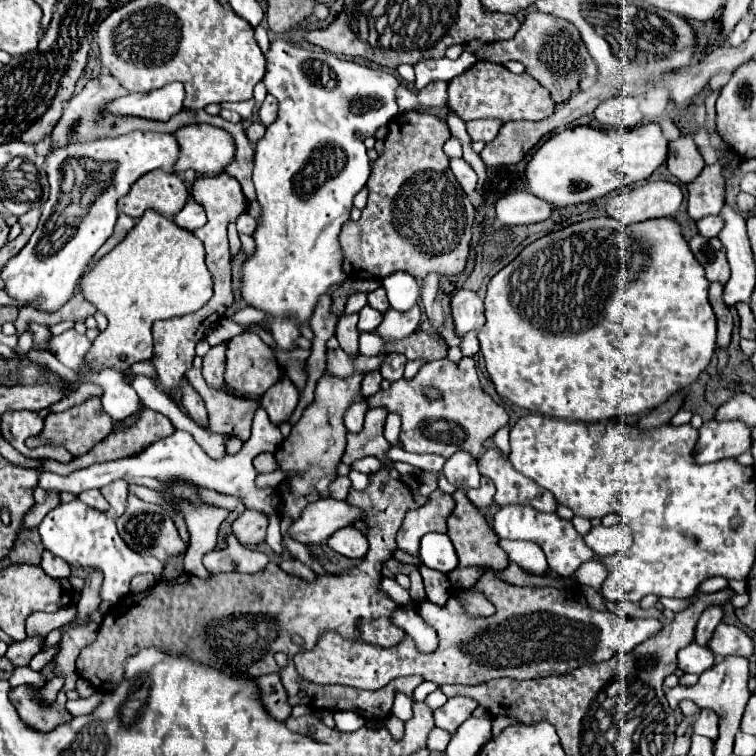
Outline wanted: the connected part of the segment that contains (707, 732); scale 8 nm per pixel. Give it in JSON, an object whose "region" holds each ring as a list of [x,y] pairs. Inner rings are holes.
{"region":[[[703,708],[701,714],[699,714],[699,720],[697,720],[695,726],[693,726],[693,732],[695,732],[695,734],[701,734],[701,736],[707,736],[707,738],[711,738],[711,740],[715,740],[715,736],[717,736],[717,722],[719,722],[717,714],[715,714],[713,710]]]}

